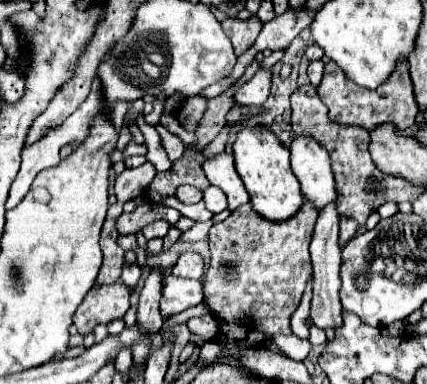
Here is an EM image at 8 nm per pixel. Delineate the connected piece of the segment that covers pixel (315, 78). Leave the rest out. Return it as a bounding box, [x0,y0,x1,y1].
[307,60,324,87]

